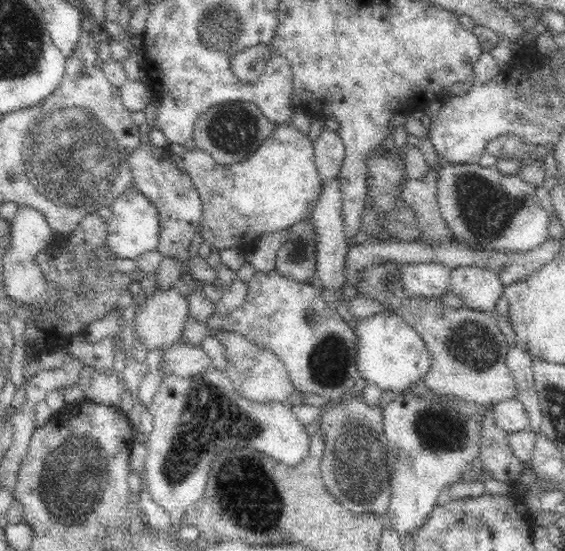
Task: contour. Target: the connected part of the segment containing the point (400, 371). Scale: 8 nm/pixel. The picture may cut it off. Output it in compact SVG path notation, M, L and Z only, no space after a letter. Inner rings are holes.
M394 314L370 316L354 324L358 343L358 373L362 383L375 384L382 392L410 393L416 386L425 386L426 376L432 370L432 353L420 333L402 317Z

